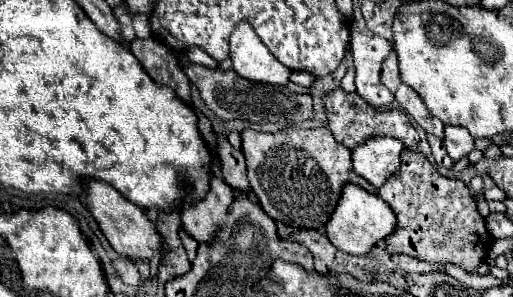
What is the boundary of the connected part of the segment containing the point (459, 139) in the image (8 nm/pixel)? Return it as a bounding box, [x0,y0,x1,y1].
[444,126,474,162]

